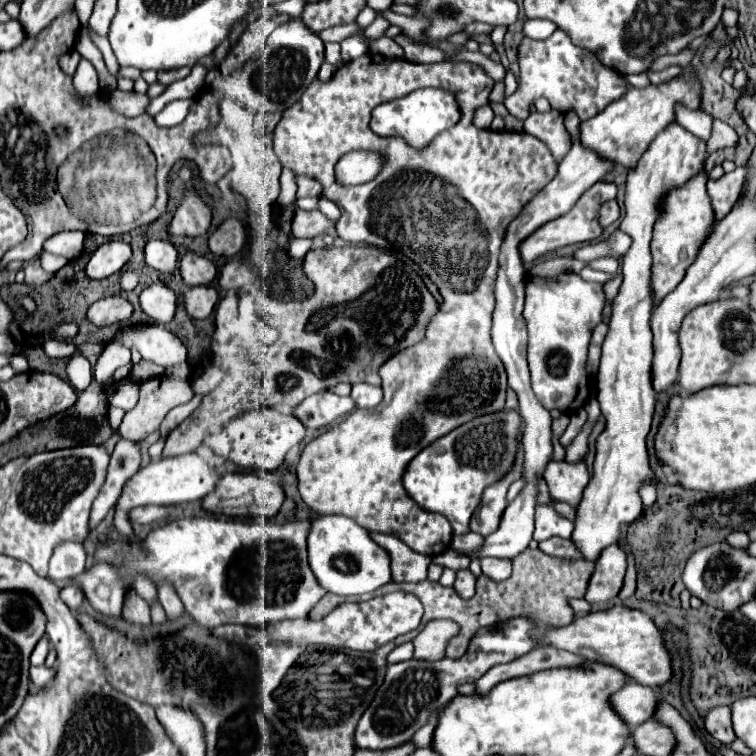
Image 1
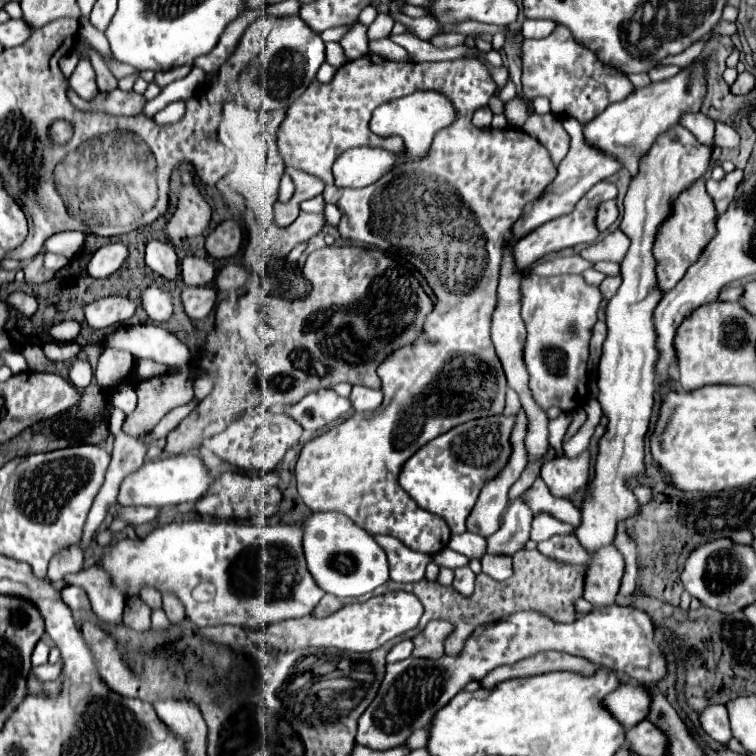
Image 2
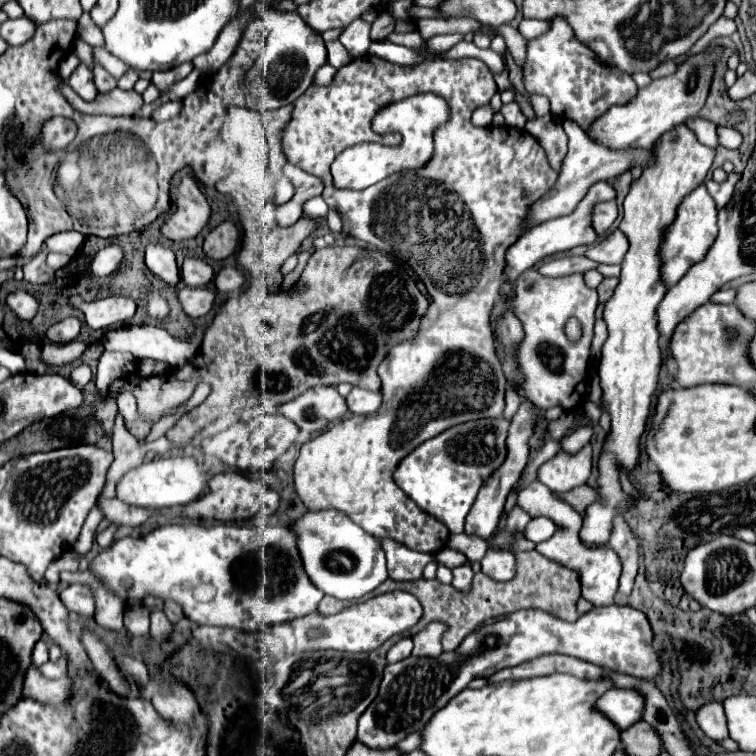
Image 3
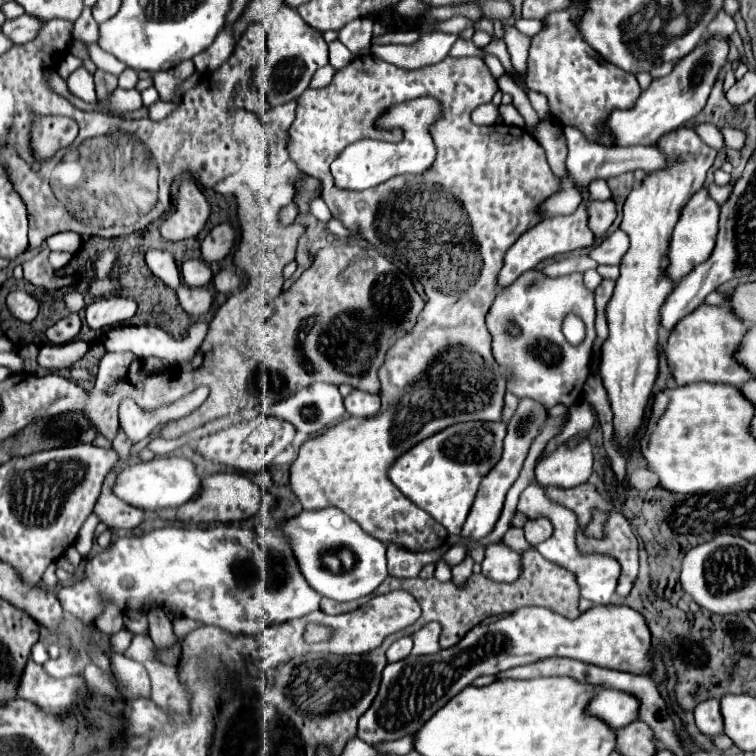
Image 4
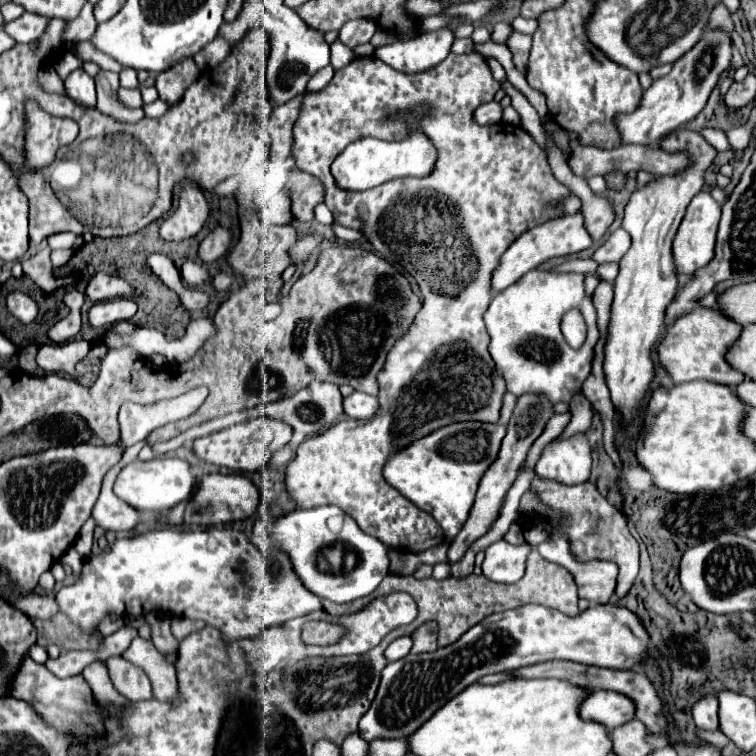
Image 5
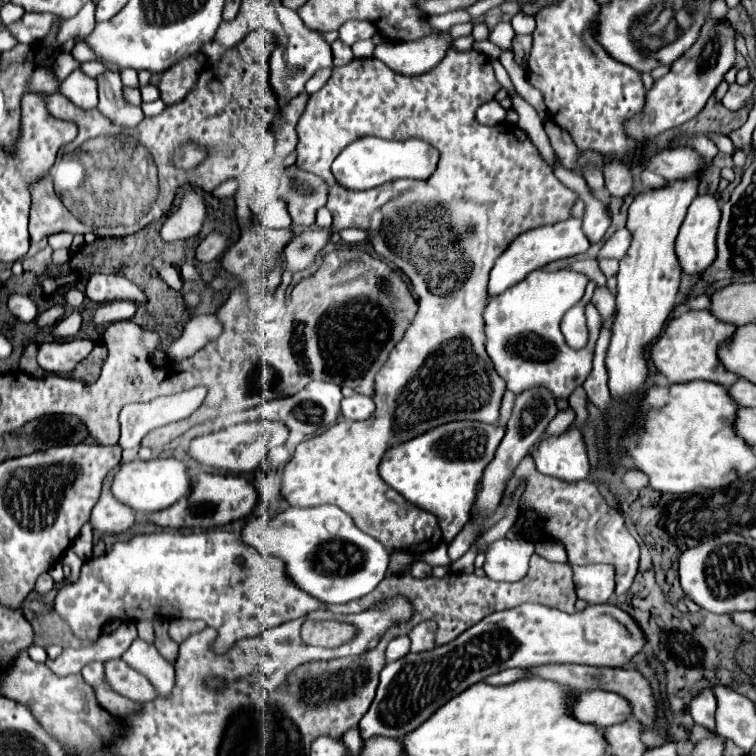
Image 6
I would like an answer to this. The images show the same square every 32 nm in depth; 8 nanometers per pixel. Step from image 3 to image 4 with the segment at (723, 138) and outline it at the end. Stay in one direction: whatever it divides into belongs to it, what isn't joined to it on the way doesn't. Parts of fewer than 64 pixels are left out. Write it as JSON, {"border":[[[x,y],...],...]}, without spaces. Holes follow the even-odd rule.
{"border":[[[722,128],[720,132],[722,132],[722,136],[724,136],[724,144],[726,144],[726,148],[734,148],[734,150],[738,150],[738,148],[744,146],[744,138],[746,138],[746,134],[744,134],[742,130],[736,130],[736,128]]]}

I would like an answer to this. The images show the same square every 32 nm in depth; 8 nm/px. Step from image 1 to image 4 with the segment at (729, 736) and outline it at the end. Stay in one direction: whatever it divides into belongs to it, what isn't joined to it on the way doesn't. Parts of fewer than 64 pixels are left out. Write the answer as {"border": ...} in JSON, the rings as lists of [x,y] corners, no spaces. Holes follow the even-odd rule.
{"border":[[[706,700],[704,704],[698,704],[694,710],[696,726],[706,734],[706,736],[720,736],[724,734],[724,720],[720,712],[720,702],[718,700]]]}

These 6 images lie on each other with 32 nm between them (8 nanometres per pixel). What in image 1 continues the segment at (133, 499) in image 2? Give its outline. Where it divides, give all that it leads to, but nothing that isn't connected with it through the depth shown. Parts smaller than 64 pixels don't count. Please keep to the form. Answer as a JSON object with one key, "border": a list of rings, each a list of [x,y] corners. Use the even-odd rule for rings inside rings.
{"border":[[[196,452],[172,456],[172,458],[162,458],[156,462],[150,462],[142,470],[138,470],[126,484],[120,494],[122,506],[124,508],[136,508],[144,504],[158,504],[158,506],[174,506],[174,504],[184,504],[184,502],[194,502],[202,500],[212,492],[218,484],[220,476],[216,470]]]}

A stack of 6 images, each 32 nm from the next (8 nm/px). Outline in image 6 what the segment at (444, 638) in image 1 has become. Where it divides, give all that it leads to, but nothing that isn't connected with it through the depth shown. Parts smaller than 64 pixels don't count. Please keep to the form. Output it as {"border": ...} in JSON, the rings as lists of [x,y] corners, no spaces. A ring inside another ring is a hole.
{"border":[[[426,620],[426,622],[420,622],[410,634],[410,640],[412,640],[412,652],[422,652],[422,650],[434,650],[436,648],[436,622],[434,620]]]}

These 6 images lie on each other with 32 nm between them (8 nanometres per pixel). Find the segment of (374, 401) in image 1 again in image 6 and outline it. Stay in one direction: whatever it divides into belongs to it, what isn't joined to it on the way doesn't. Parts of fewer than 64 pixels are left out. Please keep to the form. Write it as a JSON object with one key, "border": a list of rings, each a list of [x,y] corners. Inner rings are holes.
{"border":[[[354,394],[342,400],[342,414],[350,420],[368,420],[376,410],[374,398],[364,394]]]}

